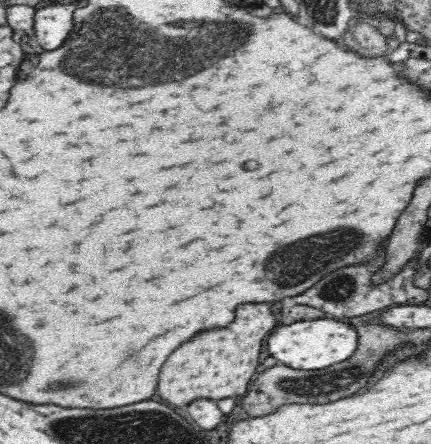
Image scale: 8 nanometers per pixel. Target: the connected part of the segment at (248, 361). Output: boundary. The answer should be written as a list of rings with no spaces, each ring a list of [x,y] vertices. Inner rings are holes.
[[[240,304],[232,324],[224,328],[212,328],[196,334],[188,344],[182,344],[166,360],[160,372],[158,396],[169,406],[184,409],[198,398],[220,400],[241,398],[248,392],[248,384],[256,374],[260,362],[260,350],[264,338],[276,326],[270,304]]]

